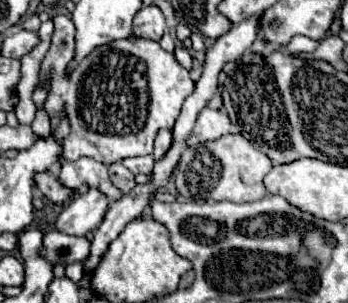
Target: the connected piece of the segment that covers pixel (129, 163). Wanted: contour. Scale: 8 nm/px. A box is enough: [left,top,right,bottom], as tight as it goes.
[122,155,154,173]

